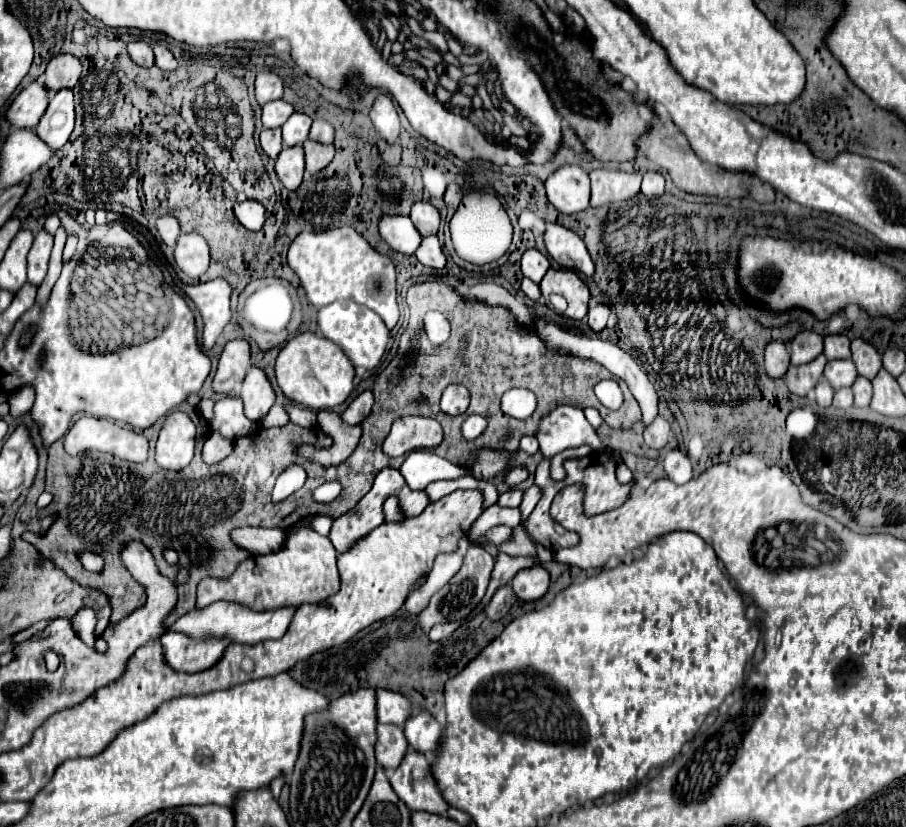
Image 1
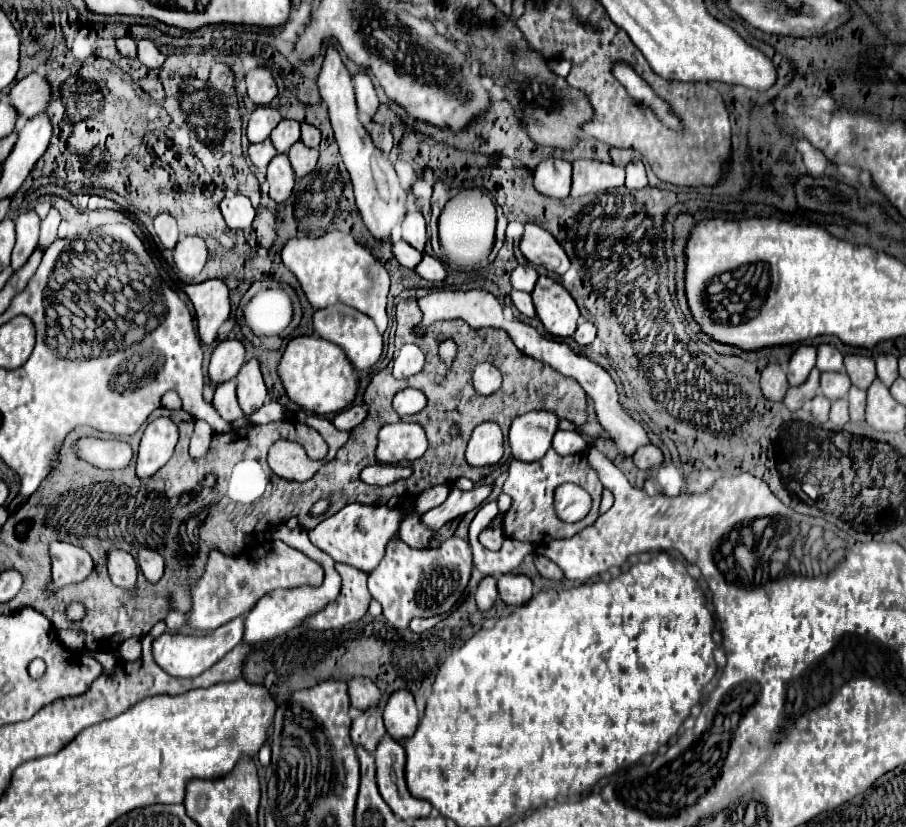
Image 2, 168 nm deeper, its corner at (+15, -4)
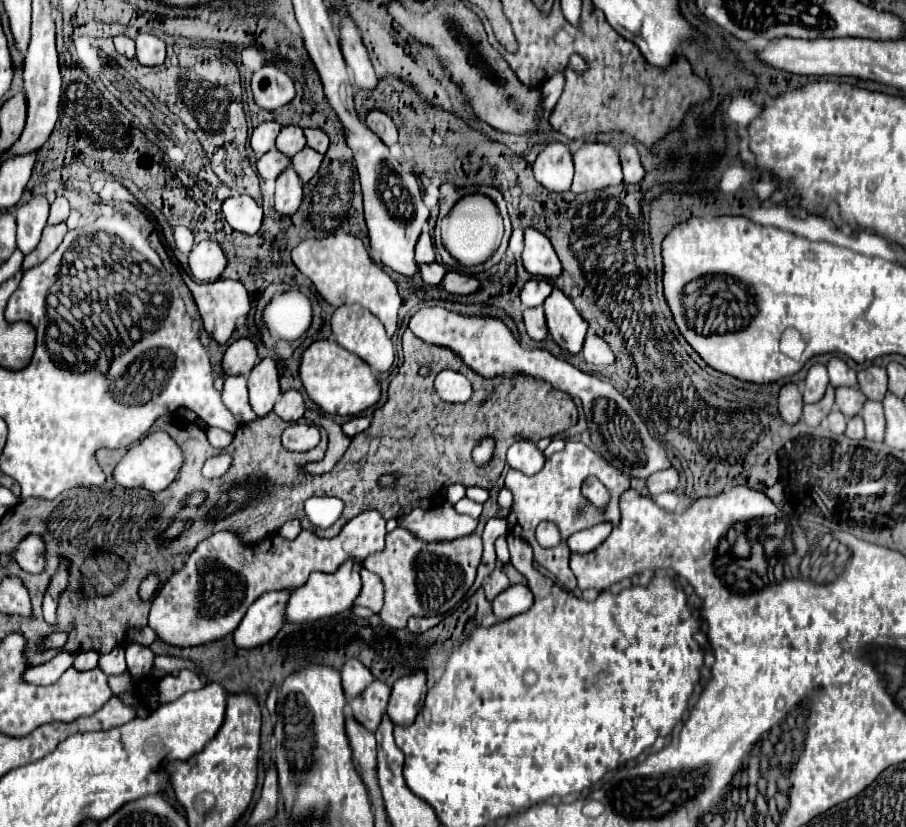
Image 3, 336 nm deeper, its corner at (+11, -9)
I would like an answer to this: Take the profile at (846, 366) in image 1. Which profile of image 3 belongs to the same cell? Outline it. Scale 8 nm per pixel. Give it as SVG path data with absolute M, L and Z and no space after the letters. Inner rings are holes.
M840 387L840 389L836 389L836 407L846 417L860 415L860 411L864 407L864 401L866 401L866 395L858 387Z

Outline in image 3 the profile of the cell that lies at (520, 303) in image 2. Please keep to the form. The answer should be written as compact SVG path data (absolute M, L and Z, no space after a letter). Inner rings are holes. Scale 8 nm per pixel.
M542 307L526 309L524 311L524 323L526 323L526 333L534 341L544 341L548 337L548 327L546 327L546 317Z

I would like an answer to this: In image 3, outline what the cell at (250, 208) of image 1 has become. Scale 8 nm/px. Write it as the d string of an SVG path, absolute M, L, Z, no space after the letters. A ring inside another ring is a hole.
M248 195L228 197L222 205L228 225L240 233L256 235L262 225L262 207Z

